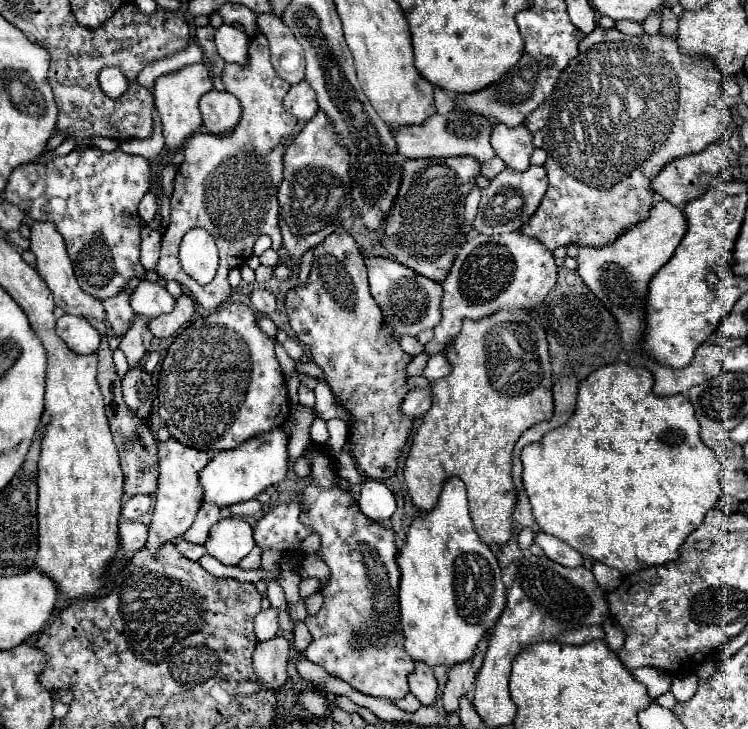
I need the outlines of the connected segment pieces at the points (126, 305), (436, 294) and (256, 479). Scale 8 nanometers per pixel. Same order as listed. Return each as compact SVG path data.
M124 288L124 292L116 294L114 298L108 298L102 302L104 310L106 310L106 322L112 334L122 336L128 328L130 322L134 320L134 310L130 308L130 292Z
M366 256L366 270L370 280L370 294L378 302L384 322L390 326L396 338L416 336L422 330L434 328L440 322L440 300L442 300L442 284L424 278L410 268L378 256Z
M276 428L272 432L246 440L244 444L240 444L240 448L218 452L200 472L200 488L204 492L202 504L216 504L220 508L234 506L252 500L268 486L278 484L288 470L286 444L288 436L284 436L282 428Z

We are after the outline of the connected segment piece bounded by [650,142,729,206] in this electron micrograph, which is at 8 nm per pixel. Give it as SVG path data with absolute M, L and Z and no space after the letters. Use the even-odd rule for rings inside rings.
M714 142L710 144L706 150L702 150L702 152L698 152L698 154L688 154L688 156L684 156L684 158L676 158L676 160L668 162L668 164L658 172L658 176L652 178L650 188L652 188L654 192L658 192L664 200L672 202L674 206L682 206L682 204L690 202L690 200L700 198L700 196L708 190L712 178L718 176L718 174L728 166L729 161L726 152L724 152L724 148L722 148L722 144Z

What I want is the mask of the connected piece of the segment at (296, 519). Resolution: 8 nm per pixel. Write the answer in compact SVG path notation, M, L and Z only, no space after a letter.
M280 504L262 516L254 526L254 538L260 548L278 548L282 552L298 552L298 542L310 534L300 522L300 504Z

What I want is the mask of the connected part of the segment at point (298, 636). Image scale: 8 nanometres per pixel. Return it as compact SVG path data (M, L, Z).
M302 620L294 622L294 626L296 626L294 628L294 648L302 652L310 644L310 632L308 632L308 628L306 628L306 624Z

